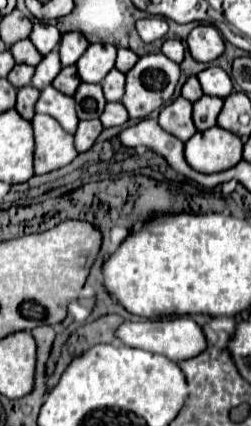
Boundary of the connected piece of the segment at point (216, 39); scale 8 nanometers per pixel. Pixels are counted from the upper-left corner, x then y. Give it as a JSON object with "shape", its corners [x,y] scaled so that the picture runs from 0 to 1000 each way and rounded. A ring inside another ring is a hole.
{"shape":[[[801,56],[753,75],[745,117],[785,146],[849,146],[888,127],[888,85],[857,61]]]}

